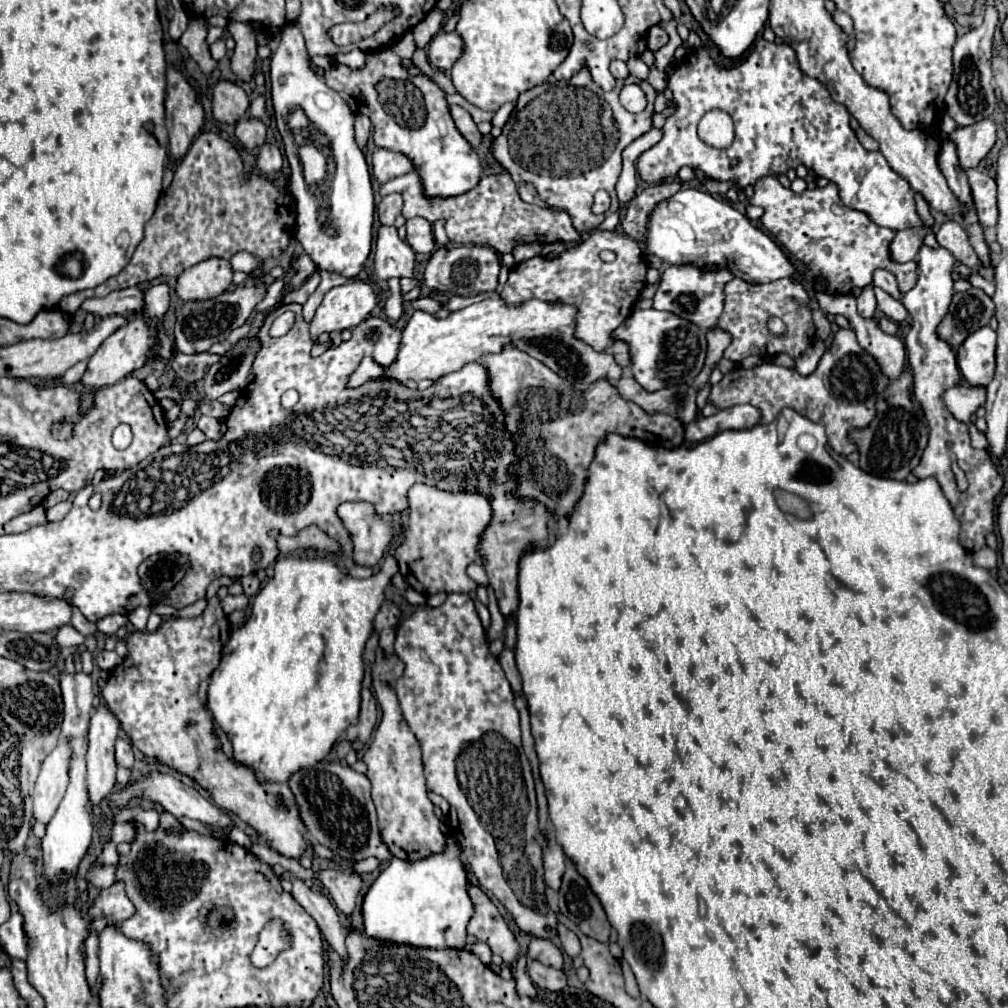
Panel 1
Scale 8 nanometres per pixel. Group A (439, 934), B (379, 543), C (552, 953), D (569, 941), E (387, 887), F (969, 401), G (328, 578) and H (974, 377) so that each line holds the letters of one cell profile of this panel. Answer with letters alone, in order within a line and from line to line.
A E
B
C
D
F
G
H

